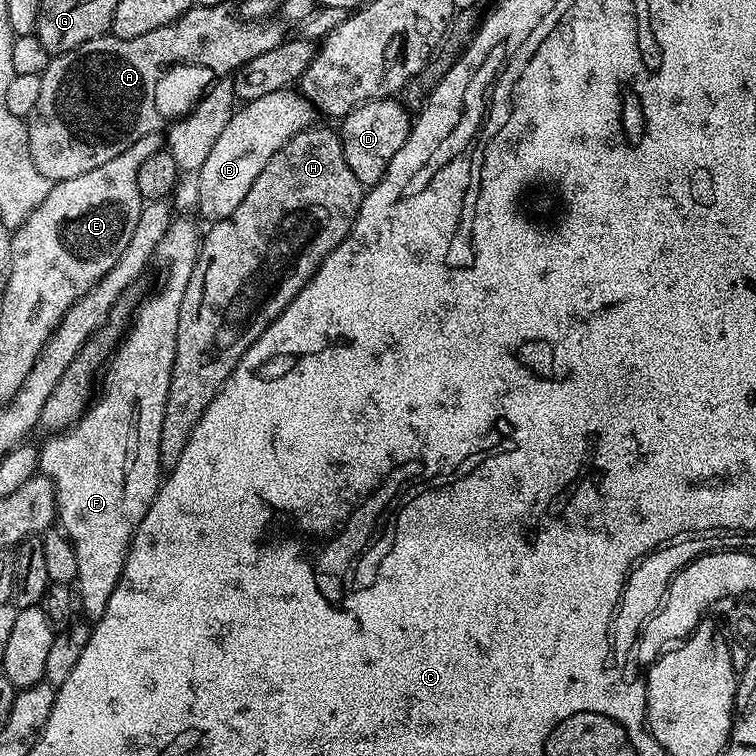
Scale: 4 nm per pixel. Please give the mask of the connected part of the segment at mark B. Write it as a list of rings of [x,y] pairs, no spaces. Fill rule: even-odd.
[[[296,90],[265,94],[263,98],[241,103],[233,111],[226,130],[222,130],[218,142],[214,142],[214,150],[210,150],[206,162],[202,162],[196,180],[198,205],[208,222],[230,218],[230,214],[238,210],[238,202],[246,198],[250,186],[254,186],[254,178],[266,170],[266,162],[270,162],[290,138],[313,127],[312,116],[312,105]]]

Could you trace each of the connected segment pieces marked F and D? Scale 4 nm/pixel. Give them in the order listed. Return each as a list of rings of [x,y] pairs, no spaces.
[[[173,219],[154,257],[155,263],[160,263],[160,285],[149,300],[141,302],[137,312],[135,309],[130,327],[123,333],[122,343],[113,351],[103,369],[104,385],[101,388],[99,385],[98,395],[76,423],[62,432],[49,435],[48,441],[39,445],[39,471],[52,480],[58,524],[74,546],[74,554],[78,558],[74,592],[79,607],[80,604],[84,607],[85,614],[89,616],[87,619],[92,622],[102,618],[106,602],[110,602],[110,594],[114,594],[114,586],[118,586],[134,534],[142,518],[146,518],[146,510],[150,510],[162,483],[162,418],[166,414],[166,398],[170,394],[174,354],[178,346],[178,314],[182,310],[182,294],[186,294],[190,274],[194,274],[194,262],[200,253],[201,243],[202,228],[200,232],[194,221]]]
[[[396,98],[372,100],[343,117],[341,124],[344,125],[338,128],[342,150],[346,154],[346,162],[350,162],[350,170],[354,170],[354,178],[358,178],[360,184],[371,186],[382,179],[390,166],[390,158],[402,150],[413,123],[409,109]]]

